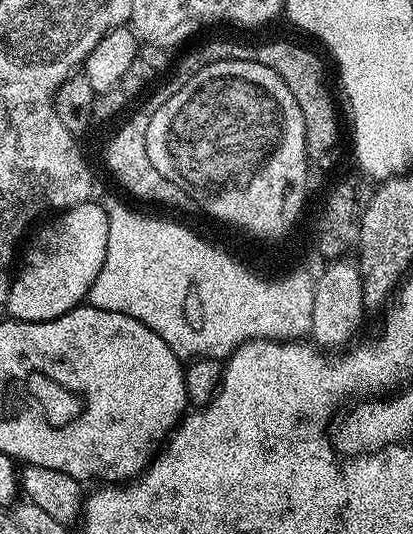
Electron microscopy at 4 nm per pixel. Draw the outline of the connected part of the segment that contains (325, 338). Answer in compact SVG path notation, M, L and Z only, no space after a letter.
M342 257L324 265L325 272L316 276L313 285L315 305L311 305L311 339L326 352L337 353L354 342L353 334L360 329L361 318L367 314L367 308L363 301L361 271L356 262Z

